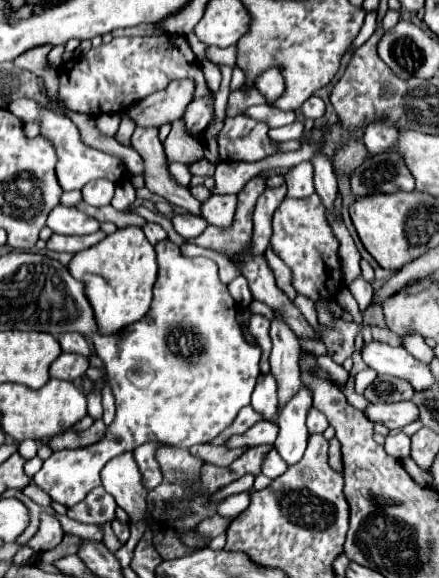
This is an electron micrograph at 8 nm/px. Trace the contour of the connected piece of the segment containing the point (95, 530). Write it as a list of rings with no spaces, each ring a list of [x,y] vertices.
[[[57,515],[57,519],[61,521],[63,531],[67,531],[67,533],[73,533],[73,535],[77,535],[81,539],[89,539],[89,541],[103,541],[101,525],[85,525],[85,523],[69,519],[67,515]]]

